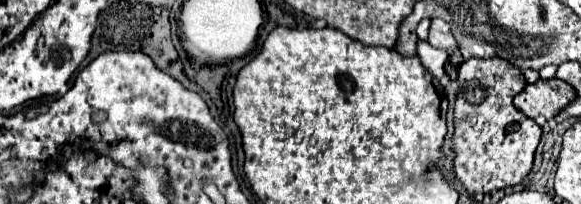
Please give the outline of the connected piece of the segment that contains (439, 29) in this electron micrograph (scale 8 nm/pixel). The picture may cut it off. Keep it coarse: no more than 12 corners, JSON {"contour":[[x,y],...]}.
{"contour":[[431,19],[427,43],[453,53],[457,43],[443,19]]}

